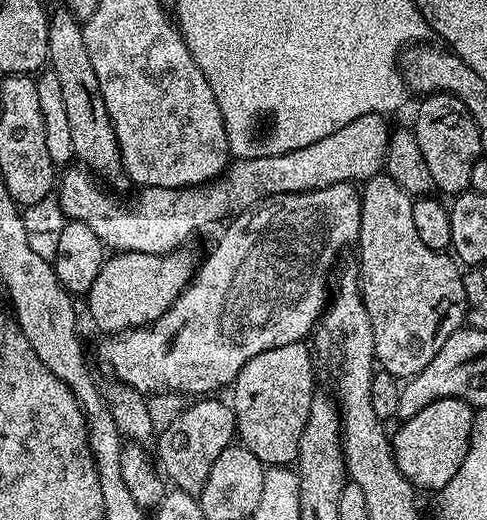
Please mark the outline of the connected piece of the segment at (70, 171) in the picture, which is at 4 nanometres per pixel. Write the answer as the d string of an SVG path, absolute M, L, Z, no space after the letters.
M367 114L363 118L355 118L355 122L347 122L347 126L343 126L343 130L335 130L335 134L327 134L327 138L319 138L319 142L311 142L311 146L303 146L303 150L291 150L287 154L275 154L274 156L264 156L263 158L247 158L246 160L234 159L229 167L217 177L207 184L197 184L193 188L168 188L167 186L151 186L150 188L141 188L138 196L134 200L120 200L117 196L112 196L107 189L104 188L102 181L98 179L94 173L90 172L84 166L69 166L64 169L65 172L60 173L59 183L55 188L57 200L63 206L63 214L66 218L75 222L83 222L83 226L88 226L90 230L99 237L99 242L105 244L106 249L112 250L114 253L119 252L142 252L143 254L159 254L165 256L168 252L176 252L186 247L185 243L196 234L200 228L205 228L208 224L213 224L216 220L220 222L228 221L230 218L237 216L240 212L248 212L250 208L254 208L261 200L266 200L272 196L278 196L286 192L287 194L295 194L296 192L310 192L316 188L329 188L332 184L348 184L350 182L364 182L370 180L371 177L378 175L385 167L385 155L387 154L387 146L389 145L390 125L385 125L386 117L381 114Z

